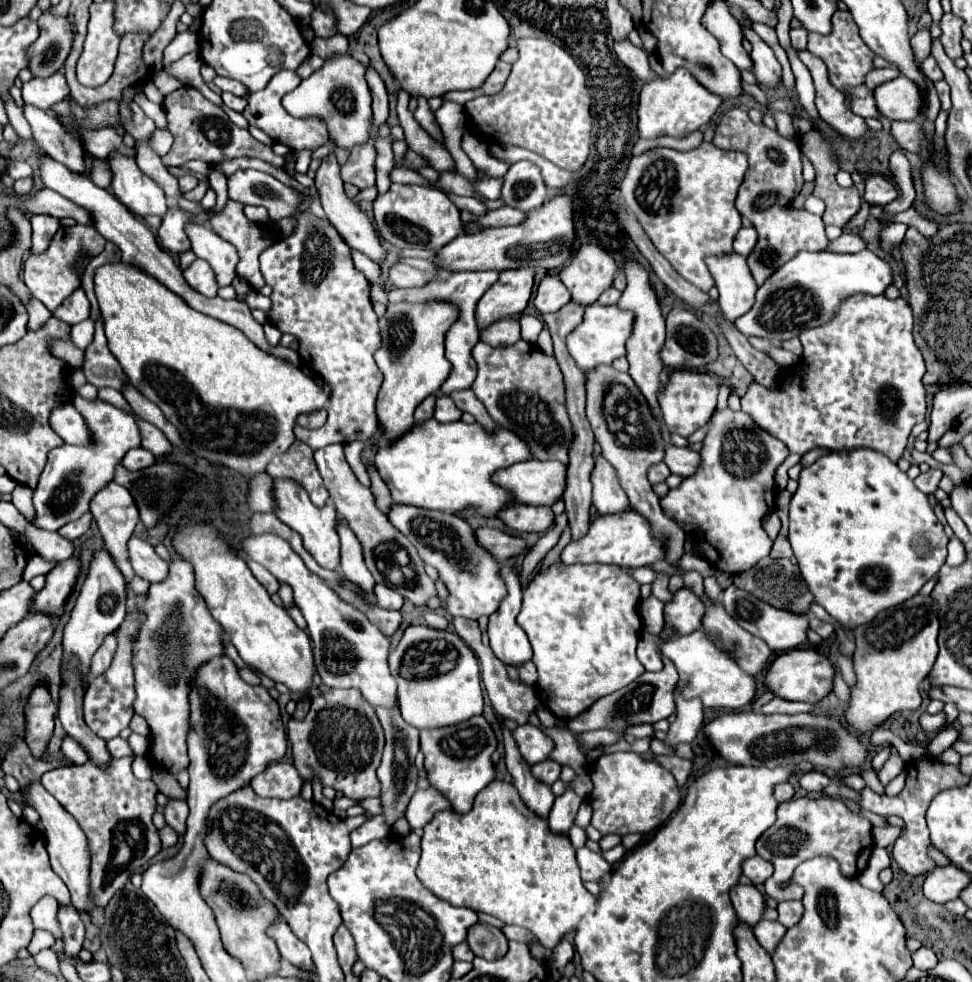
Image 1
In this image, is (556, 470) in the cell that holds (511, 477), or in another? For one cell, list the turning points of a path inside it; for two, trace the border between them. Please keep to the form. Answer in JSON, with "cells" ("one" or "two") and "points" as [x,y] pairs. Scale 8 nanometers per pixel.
{"cells":"one","points":[[533,480]]}

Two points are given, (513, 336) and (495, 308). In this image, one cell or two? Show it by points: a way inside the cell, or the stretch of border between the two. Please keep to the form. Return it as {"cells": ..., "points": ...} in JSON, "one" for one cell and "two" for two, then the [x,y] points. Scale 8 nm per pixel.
{"cells":"two","points":[[479,329],[484,329],[485,327],[488,327],[490,324],[493,324],[496,320],[501,320],[502,318],[518,318]]}

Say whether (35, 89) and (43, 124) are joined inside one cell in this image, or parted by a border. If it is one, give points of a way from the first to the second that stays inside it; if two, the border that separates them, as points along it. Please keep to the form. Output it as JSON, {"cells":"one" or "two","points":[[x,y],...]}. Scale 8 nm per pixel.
{"cells":"two","points":[[25,105],[32,105],[33,107],[41,108],[42,110],[47,111]]}

